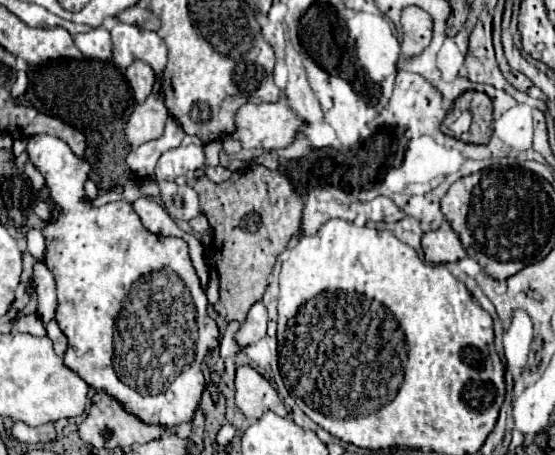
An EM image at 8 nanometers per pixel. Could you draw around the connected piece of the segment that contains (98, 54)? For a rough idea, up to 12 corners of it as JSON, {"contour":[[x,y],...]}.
{"contour":[[108,30],[76,34],[74,42],[88,58],[110,60]]}

